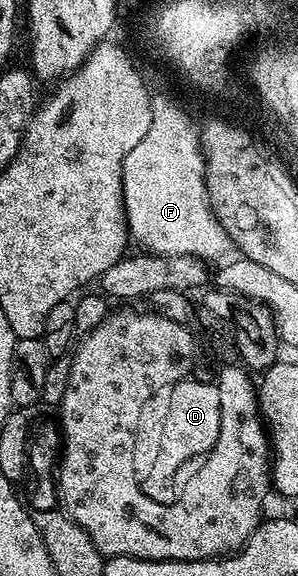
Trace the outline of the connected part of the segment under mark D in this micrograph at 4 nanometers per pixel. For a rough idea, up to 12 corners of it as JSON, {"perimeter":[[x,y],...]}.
{"perimeter":[[216,382],[168,388],[161,444],[139,479],[159,505],[177,502],[181,467],[208,456],[221,428]]}

